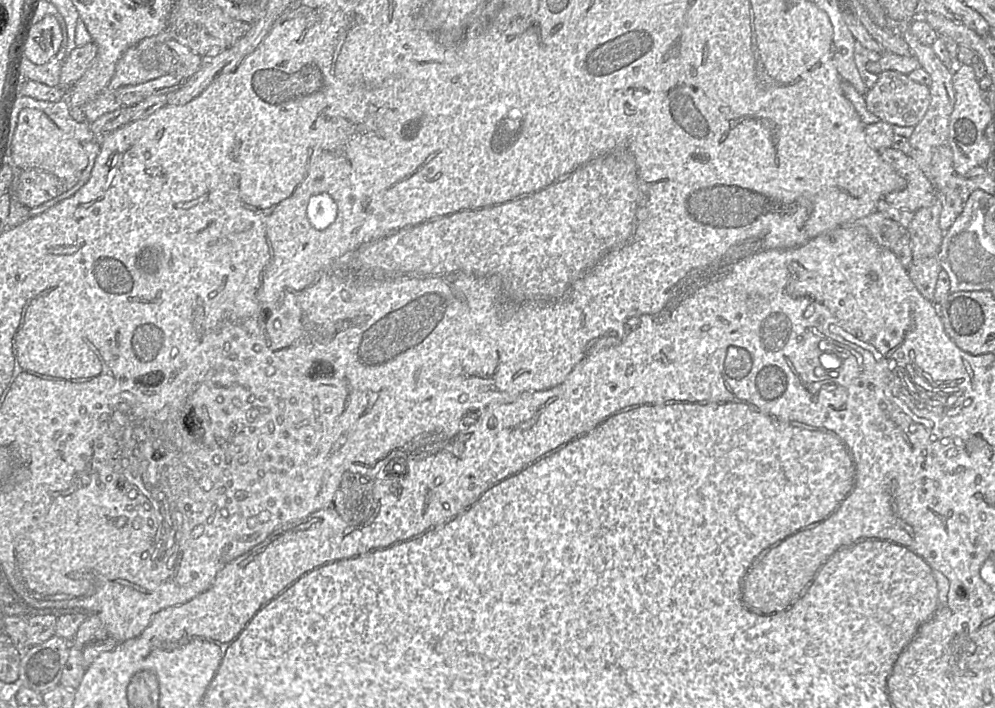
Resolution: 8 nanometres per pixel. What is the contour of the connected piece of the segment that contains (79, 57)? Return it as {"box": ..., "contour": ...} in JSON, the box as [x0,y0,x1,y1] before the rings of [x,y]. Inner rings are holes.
{"box":[58,42,97,90],"contour":[[[90,42],[76,47],[65,58],[58,87],[69,90],[87,71],[97,54],[97,46]]]}

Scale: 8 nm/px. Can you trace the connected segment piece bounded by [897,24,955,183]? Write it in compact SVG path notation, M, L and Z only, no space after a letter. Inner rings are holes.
M909 25L897 26L898 32L910 47L912 56L918 60L920 67L931 77L931 85L929 87L931 102L925 116L914 127L912 135L908 138L910 144L908 155L933 183L932 158L939 146L948 143L950 118L955 106L955 92L952 82L953 71L941 62L931 46L923 45L917 40L909 30Z

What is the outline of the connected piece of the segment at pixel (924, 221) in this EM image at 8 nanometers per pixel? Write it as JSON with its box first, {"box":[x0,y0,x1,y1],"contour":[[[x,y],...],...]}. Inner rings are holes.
{"box":[907,196,944,259],"contour":[[[942,196],[931,206],[914,212],[913,220],[907,227],[913,259],[937,257],[944,232],[939,226],[942,211]]]}

